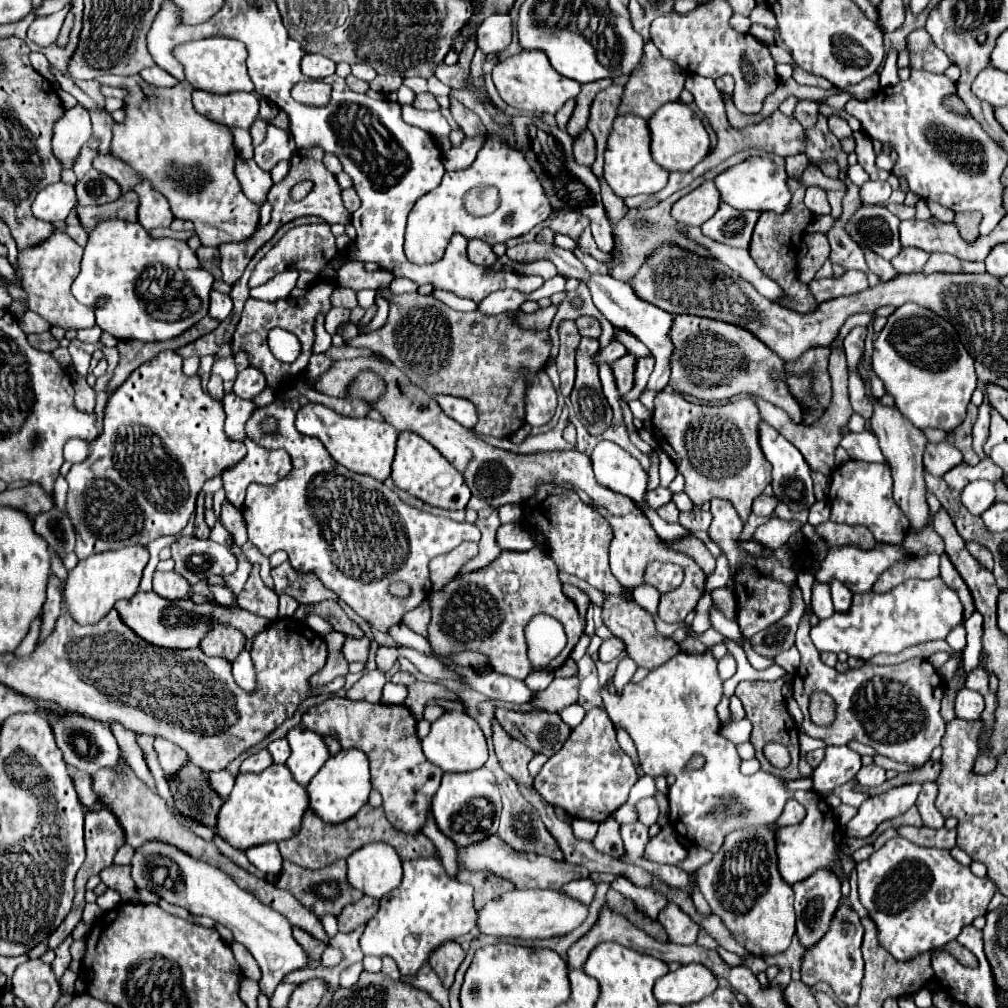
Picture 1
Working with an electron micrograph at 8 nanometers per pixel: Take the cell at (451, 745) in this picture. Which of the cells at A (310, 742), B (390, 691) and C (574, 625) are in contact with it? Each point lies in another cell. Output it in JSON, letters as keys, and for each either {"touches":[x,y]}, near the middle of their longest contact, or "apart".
{"A":"apart","B":"apart","C":"apart"}

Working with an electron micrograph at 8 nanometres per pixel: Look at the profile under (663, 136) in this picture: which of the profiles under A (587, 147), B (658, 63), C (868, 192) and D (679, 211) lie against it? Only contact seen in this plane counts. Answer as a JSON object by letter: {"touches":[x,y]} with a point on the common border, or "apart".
{"A":"apart","B":{"touches":[661,106]},"C":"apart","D":"apart"}

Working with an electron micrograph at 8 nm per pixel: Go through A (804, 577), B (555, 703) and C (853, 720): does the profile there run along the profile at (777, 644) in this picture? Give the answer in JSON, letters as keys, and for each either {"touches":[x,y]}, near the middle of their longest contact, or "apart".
{"A":{"touches":[803,599]},"B":"apart","C":{"touches":[798,628]}}

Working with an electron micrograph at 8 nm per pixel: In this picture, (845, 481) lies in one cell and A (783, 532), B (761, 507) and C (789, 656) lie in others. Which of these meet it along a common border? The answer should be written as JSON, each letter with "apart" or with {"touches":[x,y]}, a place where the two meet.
{"A":"apart","B":"apart","C":"apart"}

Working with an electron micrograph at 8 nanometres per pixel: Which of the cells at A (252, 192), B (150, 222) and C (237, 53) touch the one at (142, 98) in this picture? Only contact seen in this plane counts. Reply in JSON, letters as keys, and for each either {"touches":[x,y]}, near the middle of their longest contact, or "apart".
{"A":{"touches":[241,186]},"B":{"touches":[160,195]},"C":{"touches":[190,83]}}

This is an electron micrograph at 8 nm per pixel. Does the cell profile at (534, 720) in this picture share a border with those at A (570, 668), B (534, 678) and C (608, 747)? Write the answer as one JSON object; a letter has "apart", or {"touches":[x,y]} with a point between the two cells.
{"A":"apart","B":"apart","C":{"touches":[563,744]}}

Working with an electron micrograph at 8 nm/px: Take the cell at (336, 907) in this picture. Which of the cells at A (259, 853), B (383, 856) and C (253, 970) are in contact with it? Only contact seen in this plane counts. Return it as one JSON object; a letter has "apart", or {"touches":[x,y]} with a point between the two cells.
{"A":{"touches":[281,867]},"B":{"touches":[349,883]},"C":"apart"}

